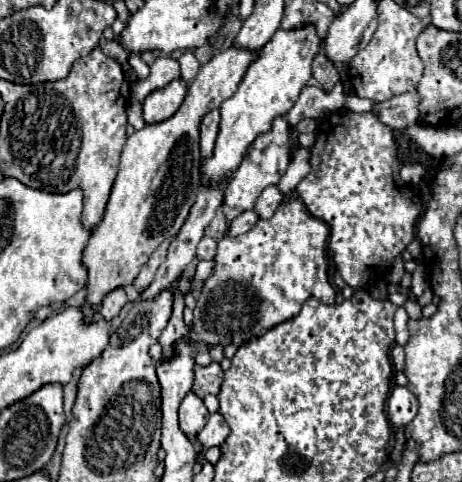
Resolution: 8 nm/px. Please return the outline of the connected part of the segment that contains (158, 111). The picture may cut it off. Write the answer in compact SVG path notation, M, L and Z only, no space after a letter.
M174 79L166 87L152 91L142 103L144 105L144 121L160 123L160 121L170 119L182 105L186 91L188 91L188 85L182 79Z

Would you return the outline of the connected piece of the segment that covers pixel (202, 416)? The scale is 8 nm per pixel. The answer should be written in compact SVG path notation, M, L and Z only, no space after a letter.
M188 393L180 403L180 429L190 437L196 435L208 421L208 409L202 399L194 393Z

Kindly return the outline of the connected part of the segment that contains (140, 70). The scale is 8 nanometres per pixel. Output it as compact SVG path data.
M130 55L130 57L128 57L128 65L138 73L140 79L146 79L146 77L148 77L148 71L150 71L150 69L148 69L148 65L146 65L138 55Z

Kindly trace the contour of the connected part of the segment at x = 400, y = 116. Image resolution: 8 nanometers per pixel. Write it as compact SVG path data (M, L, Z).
M416 91L380 101L374 105L374 115L392 129L406 129L408 125L418 123L418 97Z

